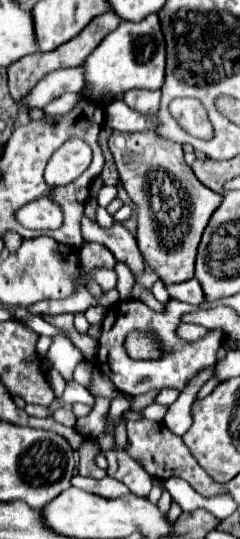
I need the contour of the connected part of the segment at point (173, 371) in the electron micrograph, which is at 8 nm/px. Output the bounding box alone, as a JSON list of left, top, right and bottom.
[95,299,223,397]

